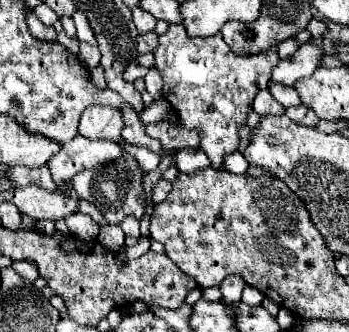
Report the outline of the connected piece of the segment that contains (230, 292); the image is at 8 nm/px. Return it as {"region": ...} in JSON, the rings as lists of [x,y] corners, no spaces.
{"region":[[[228,275],[222,283],[220,283],[220,291],[224,295],[224,301],[228,303],[236,303],[240,301],[240,295],[242,295],[242,289],[246,287],[244,279],[238,277],[238,275]]]}

